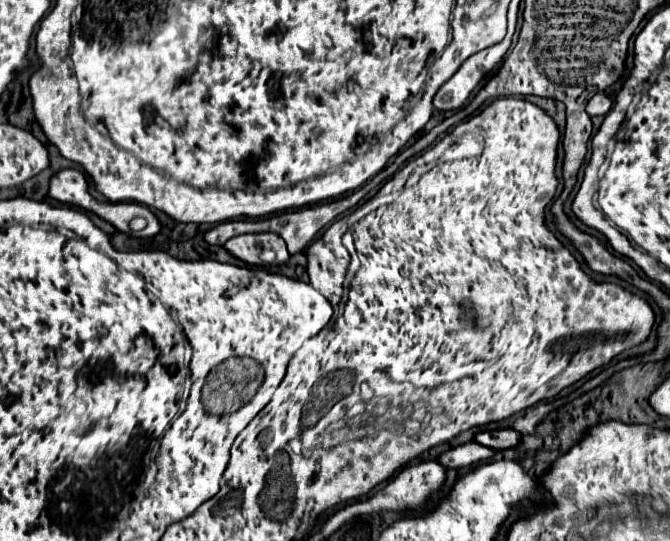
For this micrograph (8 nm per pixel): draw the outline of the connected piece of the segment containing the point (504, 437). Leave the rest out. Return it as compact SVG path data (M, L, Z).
M494 429L494 431L480 431L474 435L474 441L492 447L492 449L508 449L520 441L520 433L514 429Z

